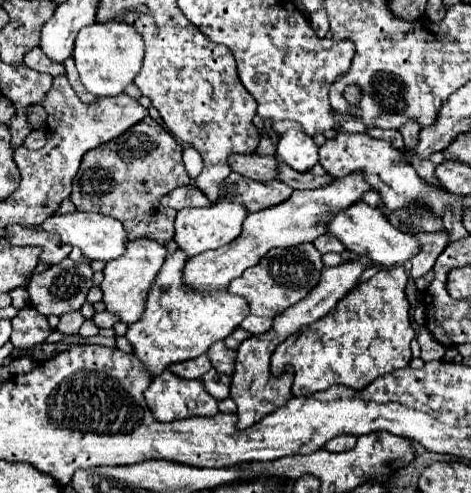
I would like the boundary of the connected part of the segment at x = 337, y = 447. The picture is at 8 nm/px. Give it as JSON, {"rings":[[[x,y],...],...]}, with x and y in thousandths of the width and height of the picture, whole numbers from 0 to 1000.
{"rings":[[[724,880],[724,884],[711,884],[707,892],[699,892],[690,901],[690,913],[699,913],[699,917],[732,917],[732,913],[745,913],[754,901],[758,901],[758,884]]]}

